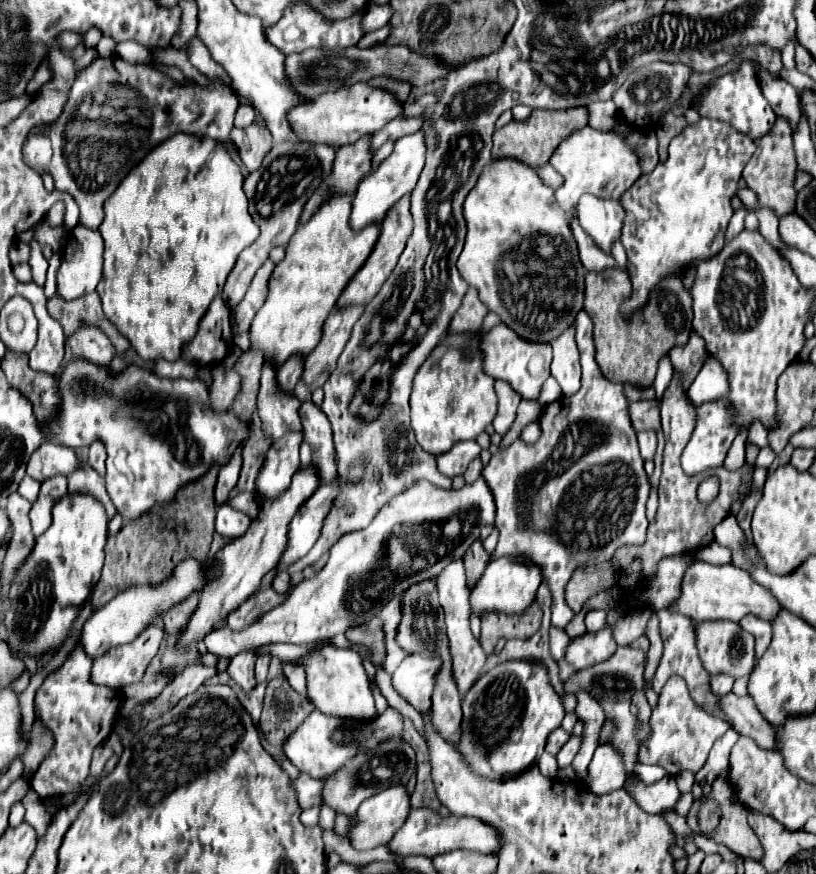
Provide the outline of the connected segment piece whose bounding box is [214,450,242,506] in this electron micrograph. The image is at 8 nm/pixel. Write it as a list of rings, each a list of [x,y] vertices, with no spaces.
[[[234,452],[230,464],[222,466],[220,474],[218,474],[218,482],[216,482],[216,490],[214,490],[214,498],[216,498],[216,506],[222,506],[228,502],[228,494],[230,490],[236,486],[238,474],[242,468],[242,452]]]

